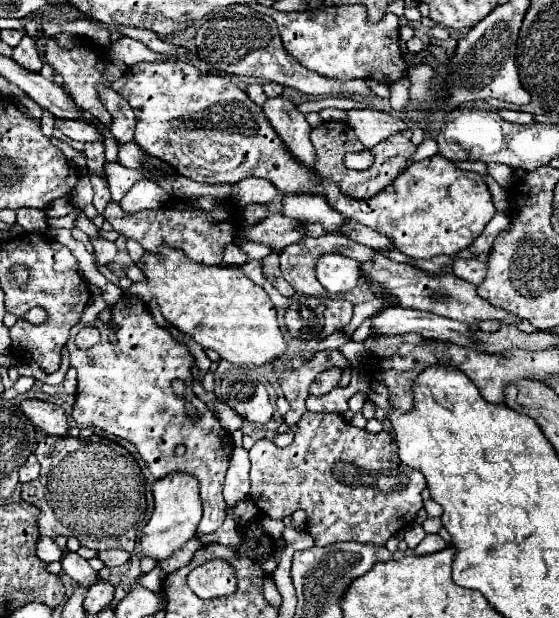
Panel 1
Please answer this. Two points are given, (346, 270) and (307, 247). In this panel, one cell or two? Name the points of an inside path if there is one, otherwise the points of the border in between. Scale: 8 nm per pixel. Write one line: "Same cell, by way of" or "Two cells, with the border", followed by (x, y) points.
Two cells, with the border (325, 290), (314, 272), (319, 255), (327, 253), (343, 254), (345, 257), (353, 258), (353, 261), (358, 261), (361, 265)

